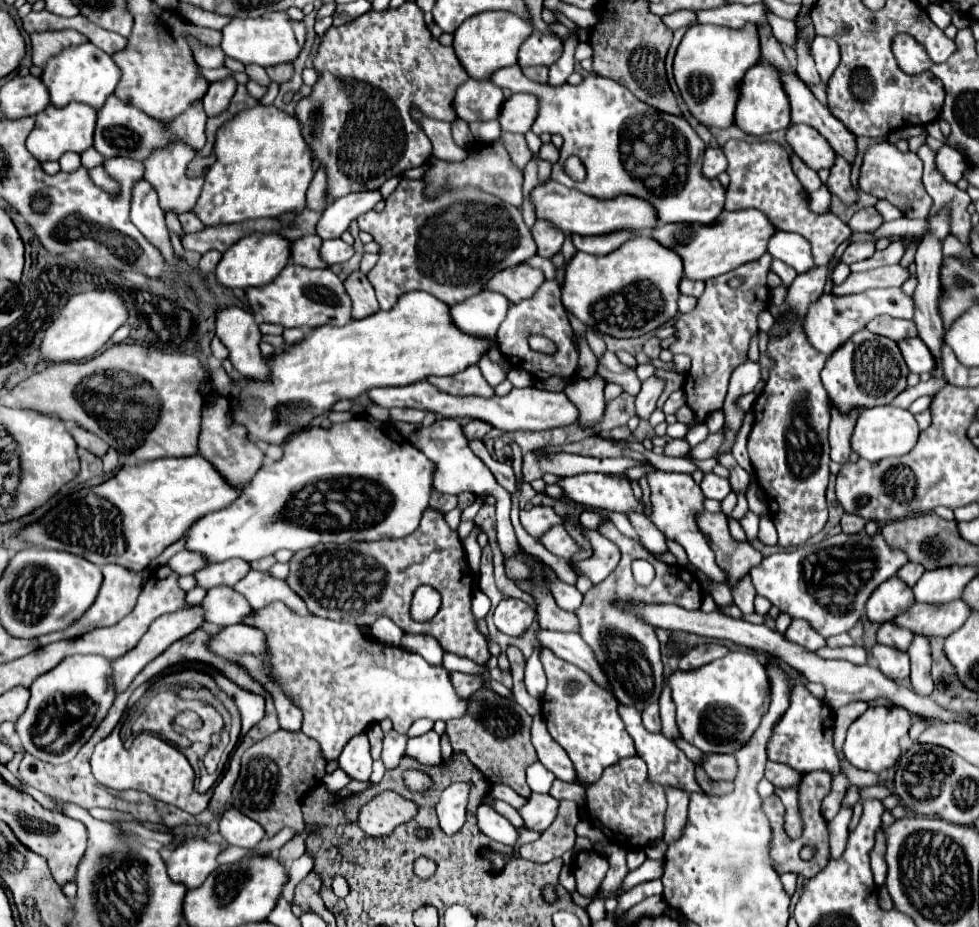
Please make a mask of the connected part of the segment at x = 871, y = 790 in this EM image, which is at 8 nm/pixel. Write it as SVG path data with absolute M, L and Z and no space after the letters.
M878 784L876 786L862 787L860 789L861 800L878 799L883 800L891 793L887 787Z

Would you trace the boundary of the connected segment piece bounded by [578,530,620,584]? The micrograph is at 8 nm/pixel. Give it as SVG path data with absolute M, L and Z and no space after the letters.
M588 530L586 536L592 542L594 554L592 554L592 558L578 564L578 572L586 574L592 580L592 584L600 584L618 566L620 550L618 550L618 546L614 542L604 538L600 532Z

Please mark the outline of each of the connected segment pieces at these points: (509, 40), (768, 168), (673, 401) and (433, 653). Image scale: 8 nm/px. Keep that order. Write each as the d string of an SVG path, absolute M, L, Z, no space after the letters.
M482 12L482 16L472 16L458 28L458 32L454 32L454 52L470 78L488 80L498 68L518 62L518 48L532 32L534 26L512 12Z
M728 140L722 146L722 152L728 158L728 176L730 186L726 188L726 210L740 208L758 208L762 210L770 222L784 232L796 232L804 236L812 244L812 254L816 266L826 266L834 256L836 248L850 238L850 228L842 224L842 220L834 214L812 214L806 206L806 192L792 172L788 152L774 142L744 142L744 140Z
M676 390L668 396L666 404L664 404L664 414L674 414L680 406L684 406L686 400L684 400L684 392L682 390Z
M406 632L406 634L402 634L400 646L406 648L408 652L422 654L422 658L424 658L428 664L442 666L444 650L442 650L442 646L438 644L438 640L434 640L434 636L430 636L430 634L408 634L408 632Z

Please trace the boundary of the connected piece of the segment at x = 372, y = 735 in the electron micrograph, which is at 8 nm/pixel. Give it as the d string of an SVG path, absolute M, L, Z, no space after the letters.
M374 724L372 728L368 728L368 730L366 730L366 736L368 736L368 740L370 740L372 758L378 760L378 758L380 758L380 750L382 750L382 736L384 736L382 730L380 730L380 726Z

